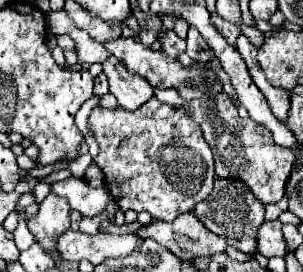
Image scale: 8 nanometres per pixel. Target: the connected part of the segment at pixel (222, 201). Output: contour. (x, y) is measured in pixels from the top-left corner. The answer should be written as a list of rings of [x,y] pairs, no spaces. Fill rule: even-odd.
[[[216,179],[214,181],[214,191],[196,205],[194,213],[200,217],[204,227],[208,227],[212,233],[224,237],[228,245],[250,253],[256,251],[256,229],[264,221],[264,211],[266,205],[262,201],[256,201],[256,195],[248,191],[248,185],[240,179]]]

